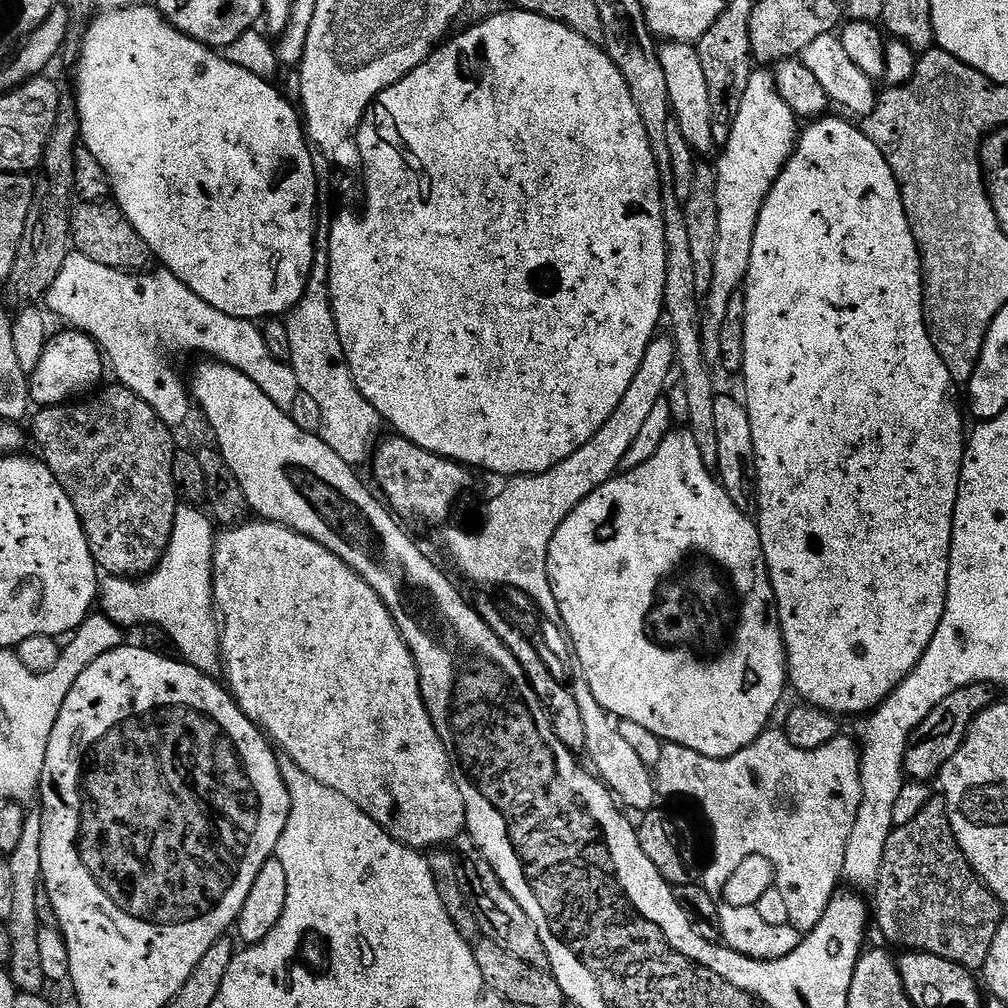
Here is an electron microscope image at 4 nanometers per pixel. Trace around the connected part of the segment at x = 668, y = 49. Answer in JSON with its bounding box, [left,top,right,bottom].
[658,42,717,153]

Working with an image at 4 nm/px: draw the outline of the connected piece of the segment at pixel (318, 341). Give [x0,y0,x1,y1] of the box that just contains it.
[286,239,382,466]

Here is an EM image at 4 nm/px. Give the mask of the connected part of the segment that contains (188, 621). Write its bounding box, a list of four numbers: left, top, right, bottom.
[98,506,222,677]

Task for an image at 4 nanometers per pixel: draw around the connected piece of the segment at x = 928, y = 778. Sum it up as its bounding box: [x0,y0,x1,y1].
[904,684,993,782]

